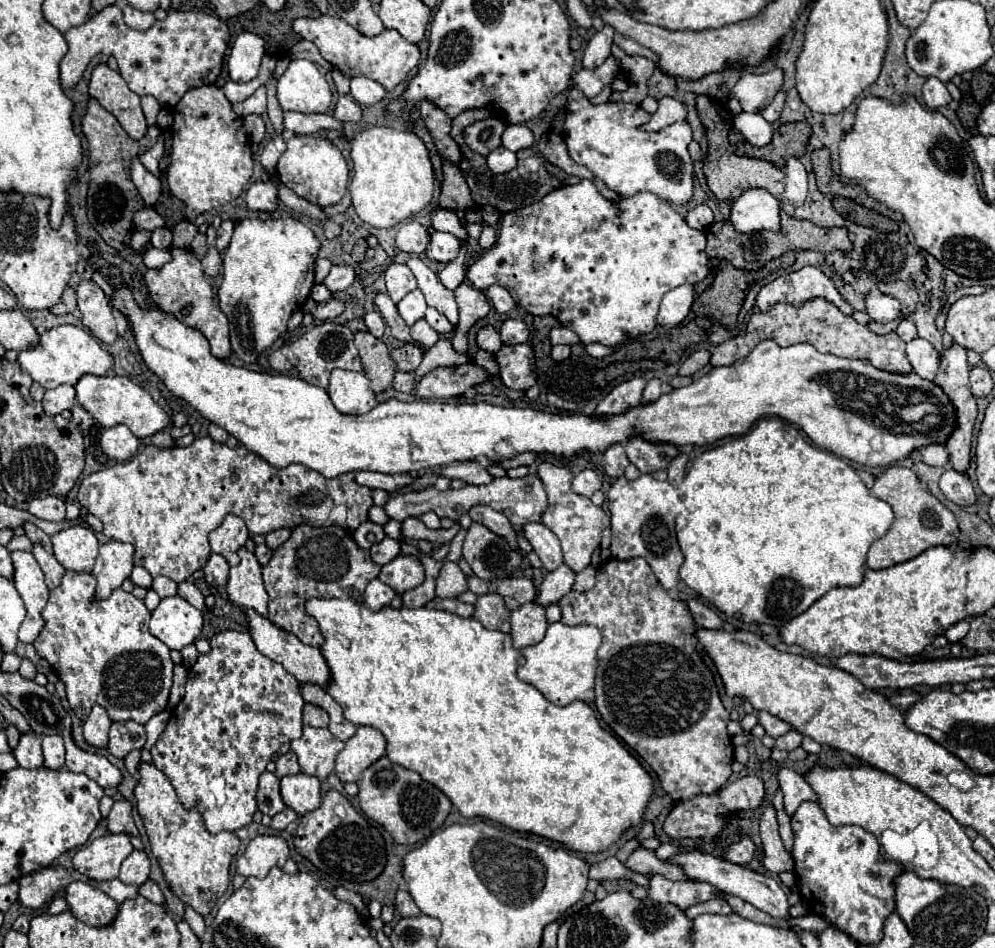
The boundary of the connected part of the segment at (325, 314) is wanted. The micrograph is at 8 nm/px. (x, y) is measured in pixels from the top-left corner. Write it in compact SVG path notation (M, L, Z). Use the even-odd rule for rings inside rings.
M308 299L302 305L302 311L304 313L310 313L318 321L328 321L328 319L338 317L344 311L344 303L342 301L336 301L336 299L330 299L326 303L316 303L314 299Z

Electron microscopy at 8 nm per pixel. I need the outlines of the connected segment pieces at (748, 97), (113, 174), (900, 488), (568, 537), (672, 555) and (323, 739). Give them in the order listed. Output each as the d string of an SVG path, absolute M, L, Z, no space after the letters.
M778 67L762 75L742 71L740 79L732 89L732 95L740 101L742 111L756 113L772 103L780 87L782 87L782 69Z
M90 99L86 117L82 119L82 131L88 137L88 157L90 157L90 187L86 197L86 209L88 219L92 227L100 233L100 237L114 247L116 251L122 251L130 247L130 237L134 233L134 213L144 207L144 201L130 179L130 163L134 157L142 155L142 151L150 149L160 131L156 127L150 127L148 133L142 139L132 139L128 133L120 127L116 117L108 113L96 99Z
M898 465L886 469L876 479L870 493L874 497L886 501L892 507L894 523L892 523L890 531L882 539L874 541L872 547L868 549L868 559L866 559L868 569L886 569L886 567L910 561L910 559L918 557L920 553L924 553L928 547L956 545L960 527L958 527L954 513L922 487L920 479L916 477L916 473L912 469L898 467Z
M542 461L538 465L538 477L548 493L548 509L542 513L542 523L554 533L558 535L558 539L562 541L562 553L564 553L564 561L566 565L578 573L584 567L590 565L592 553L600 547L600 539L602 539L602 531L604 527L610 525L610 517L604 513L602 507L596 507L588 497L576 495L572 491L572 471L568 471L568 467L564 465L554 465L550 461Z
M640 475L636 481L618 477L606 499L612 517L612 557L620 561L628 561L632 557L646 559L660 585L664 589L674 589L678 583L678 569L684 563L676 541L674 517L670 513L670 505L678 499L676 489L668 481L656 481L652 475Z
M304 727L302 737L294 739L290 749L296 753L302 773L324 781L334 771L336 755L344 749L344 743L336 739L328 729Z

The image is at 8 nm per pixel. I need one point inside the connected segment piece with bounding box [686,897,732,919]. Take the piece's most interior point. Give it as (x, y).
(716, 905)

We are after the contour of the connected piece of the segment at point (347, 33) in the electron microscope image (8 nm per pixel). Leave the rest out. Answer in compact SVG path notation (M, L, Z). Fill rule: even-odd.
M322 15L318 19L296 19L292 27L300 37L316 43L322 57L326 61L330 61L336 69L340 69L344 75L348 75L348 77L364 75L364 77L380 83L386 91L392 91L420 63L418 47L408 43L394 29L384 29L380 35L366 37L358 29L350 27L344 19L330 17L330 15Z

